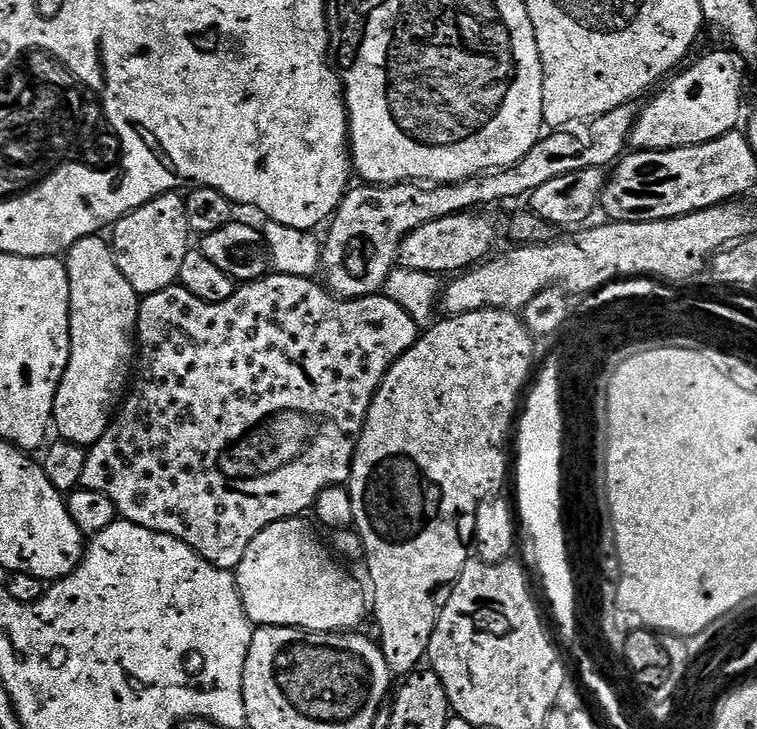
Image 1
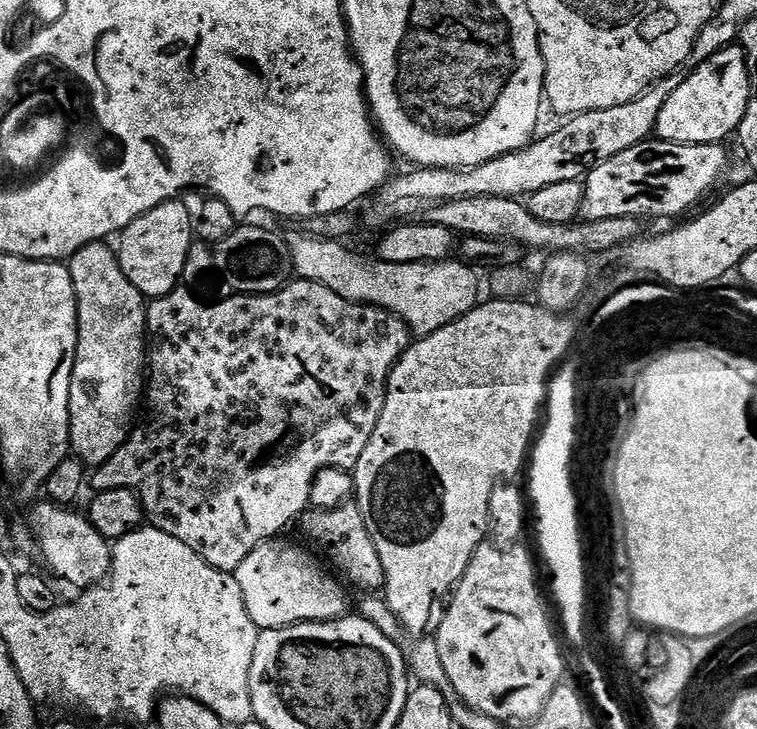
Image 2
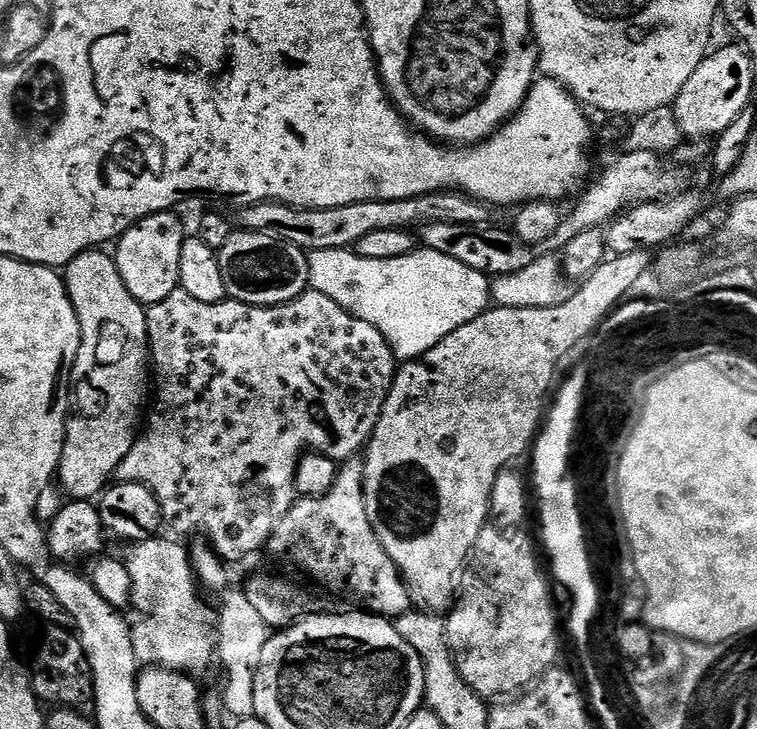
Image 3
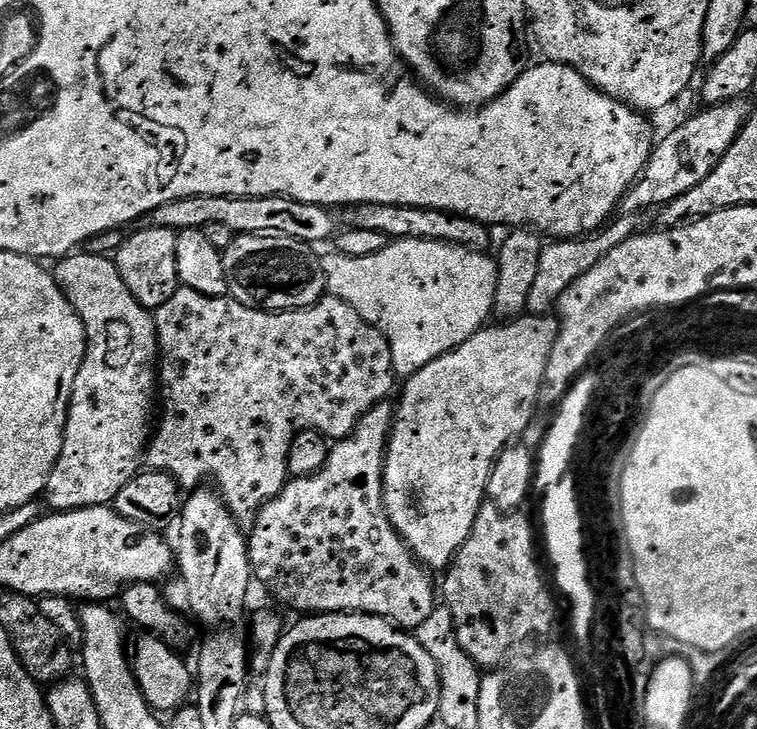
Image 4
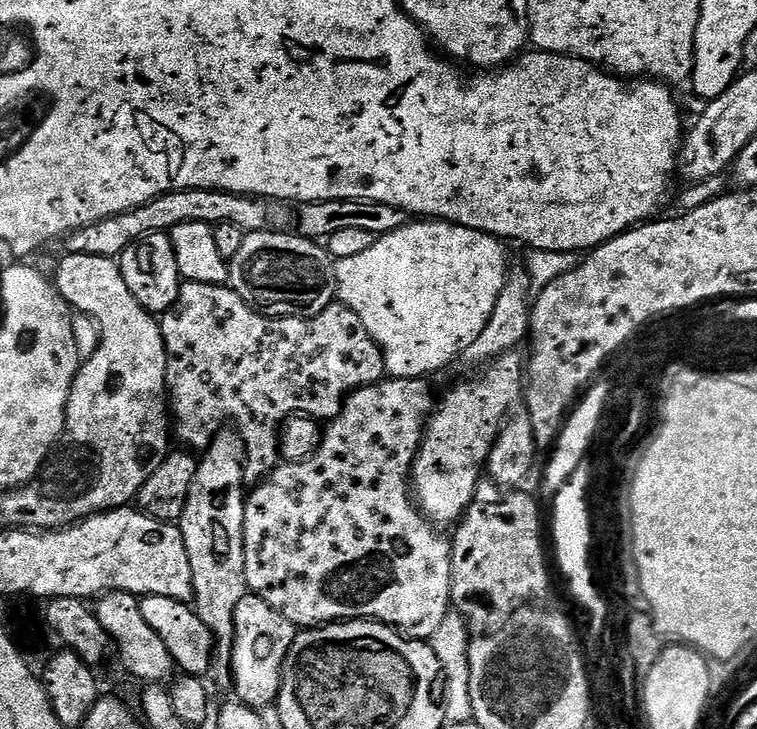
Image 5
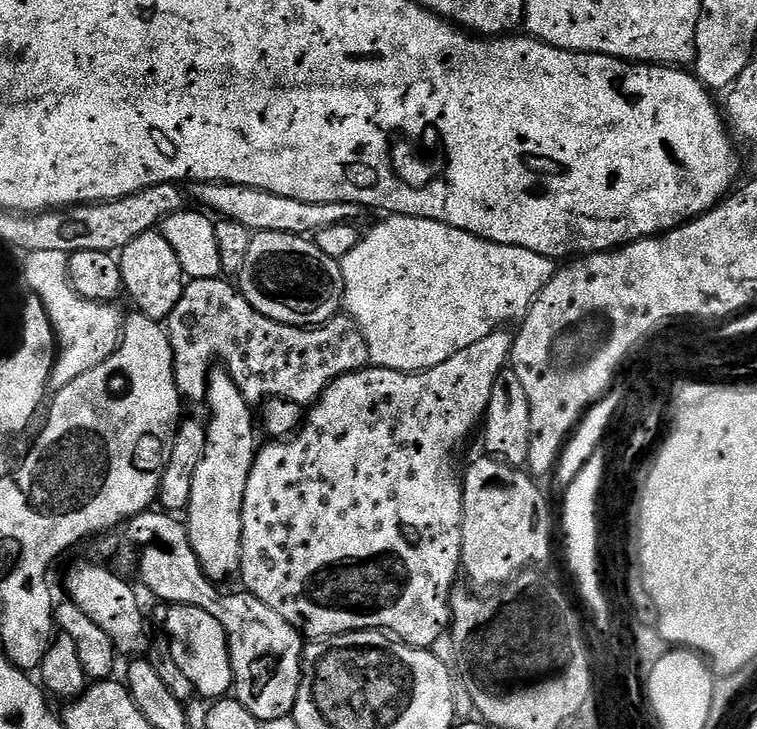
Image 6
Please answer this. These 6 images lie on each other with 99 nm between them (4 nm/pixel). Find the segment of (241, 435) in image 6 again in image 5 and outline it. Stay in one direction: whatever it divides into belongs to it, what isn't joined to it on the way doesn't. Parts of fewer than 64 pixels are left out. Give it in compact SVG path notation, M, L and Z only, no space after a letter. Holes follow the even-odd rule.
M221 430L212 439L212 445L203 449L199 457L194 482L186 498L186 510L180 515L178 525L190 558L194 607L198 618L206 622L212 635L214 647L210 676L225 686L232 683L234 610L238 610L238 602L249 595L244 573L245 499L246 481L241 445L231 431Z

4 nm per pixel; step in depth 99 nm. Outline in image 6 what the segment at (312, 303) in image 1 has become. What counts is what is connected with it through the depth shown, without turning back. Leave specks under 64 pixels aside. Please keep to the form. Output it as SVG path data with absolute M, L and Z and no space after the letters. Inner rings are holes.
M224 278L188 280L182 298L178 298L178 306L174 306L174 310L168 315L166 327L172 347L176 385L181 397L192 404L205 403L208 374L217 362L230 374L234 386L253 406L263 405L265 400L271 399L289 400L301 406L311 406L339 376L367 368L370 364L366 338L351 316L337 314L325 324L307 328L274 322L274 318L258 314L258 310L254 310L254 306L246 302L239 287L235 283L227 284Z

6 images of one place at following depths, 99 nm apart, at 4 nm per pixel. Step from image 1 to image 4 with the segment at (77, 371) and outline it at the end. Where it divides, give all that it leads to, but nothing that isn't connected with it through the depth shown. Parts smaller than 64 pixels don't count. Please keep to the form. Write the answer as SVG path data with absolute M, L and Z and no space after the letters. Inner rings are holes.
M69 254L54 268L56 284L64 291L70 306L74 306L84 324L84 333L88 335L88 349L72 387L72 401L68 403L64 449L50 474L46 489L47 507L57 512L111 505L116 495L138 475L154 432L152 399L155 401L158 396L158 349L153 313L142 307L134 294L130 294L126 282L122 282L122 274L118 274L115 259L80 255Z

